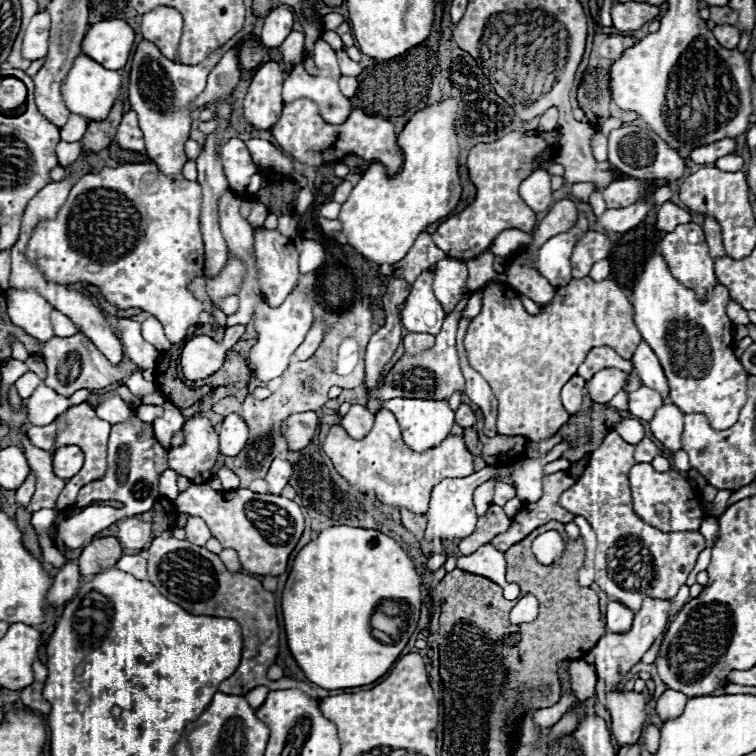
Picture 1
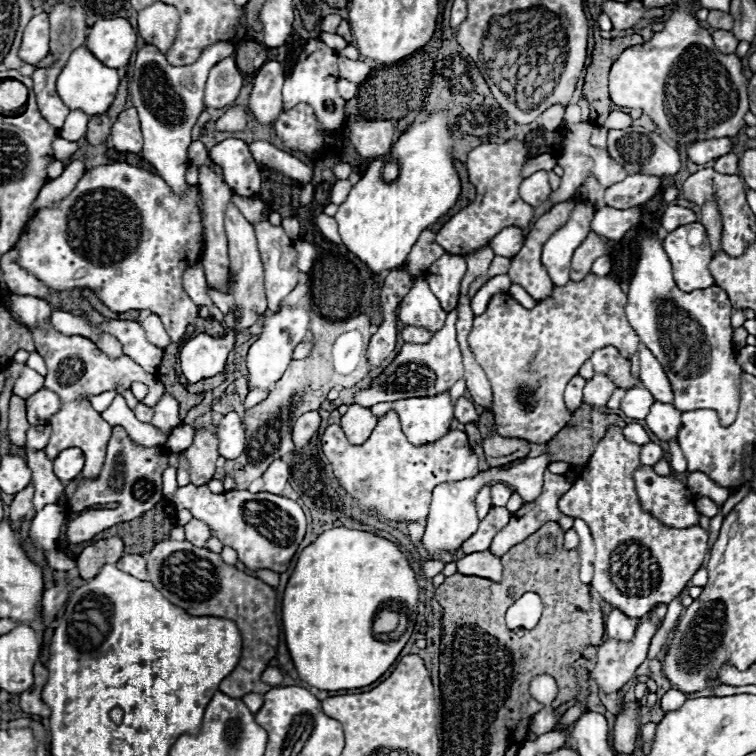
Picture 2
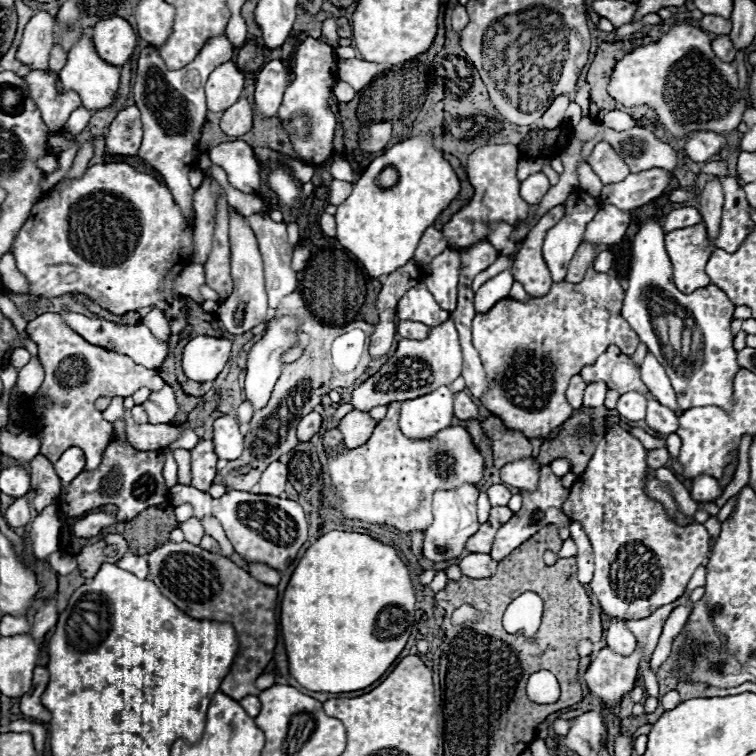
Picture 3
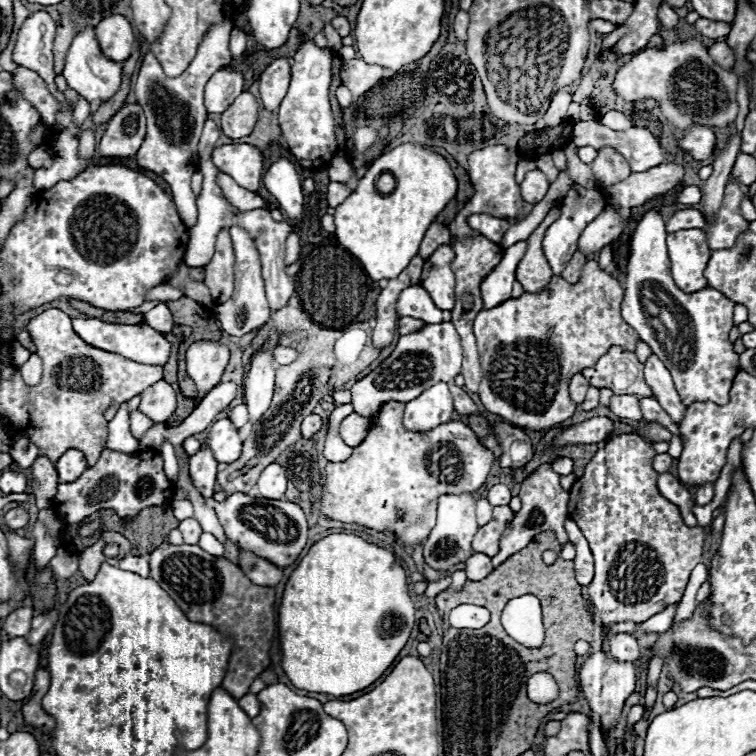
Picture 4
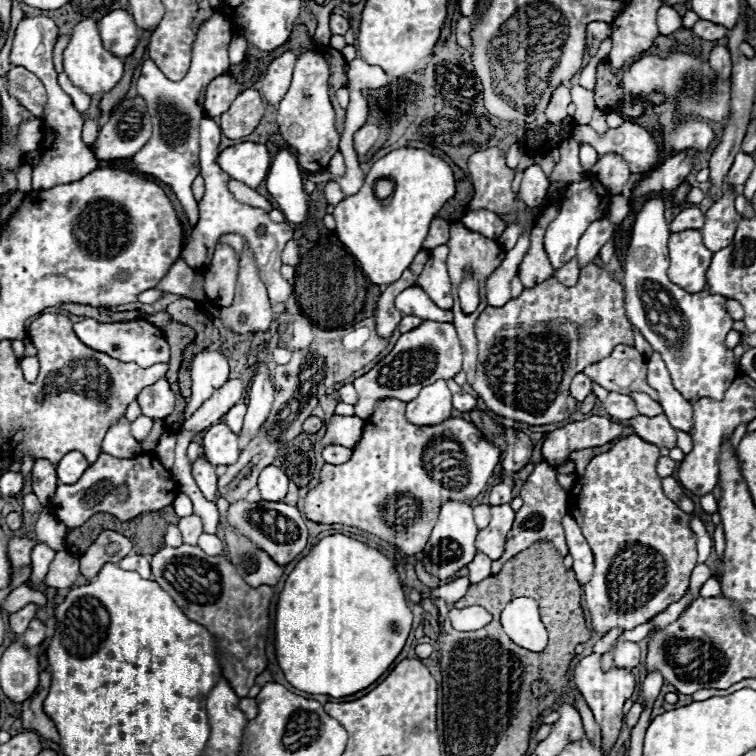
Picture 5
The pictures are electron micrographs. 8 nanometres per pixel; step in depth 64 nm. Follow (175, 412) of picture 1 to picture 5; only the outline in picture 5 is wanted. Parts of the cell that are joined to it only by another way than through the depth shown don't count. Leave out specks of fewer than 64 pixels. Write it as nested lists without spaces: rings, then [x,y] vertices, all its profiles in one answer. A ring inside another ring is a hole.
[[[160,378],[156,384],[144,388],[138,394],[138,404],[142,408],[142,414],[158,420],[166,418],[174,410],[174,402],[176,402],[176,396],[170,390],[166,378]]]

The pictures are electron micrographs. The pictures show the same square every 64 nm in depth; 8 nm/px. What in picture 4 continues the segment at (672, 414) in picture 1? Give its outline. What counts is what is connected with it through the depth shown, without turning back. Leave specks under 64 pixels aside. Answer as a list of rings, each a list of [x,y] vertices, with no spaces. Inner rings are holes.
[[[640,398],[640,408],[642,408],[642,414],[644,414],[644,420],[656,420],[656,422],[662,422],[672,434],[681,436],[679,426],[672,424],[672,420],[668,420],[668,414],[660,408],[658,400],[656,398]]]

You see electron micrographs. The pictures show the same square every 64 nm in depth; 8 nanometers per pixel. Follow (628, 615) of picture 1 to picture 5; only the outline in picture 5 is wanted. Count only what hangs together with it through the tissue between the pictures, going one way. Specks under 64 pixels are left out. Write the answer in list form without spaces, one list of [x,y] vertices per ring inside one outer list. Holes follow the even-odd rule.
[[[618,642],[614,650],[616,668],[634,668],[640,662],[640,648],[636,642]]]

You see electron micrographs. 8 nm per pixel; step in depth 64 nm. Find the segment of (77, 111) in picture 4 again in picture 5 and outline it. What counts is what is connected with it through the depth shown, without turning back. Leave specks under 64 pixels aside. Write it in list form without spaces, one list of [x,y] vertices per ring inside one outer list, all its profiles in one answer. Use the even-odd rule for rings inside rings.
[[[60,72],[60,74],[58,74],[58,82],[60,82],[62,90],[72,98],[72,102],[74,102],[76,110],[84,114],[84,112],[88,110],[88,106],[90,106],[90,96],[88,96],[82,88],[74,86],[74,84],[70,82],[70,78],[68,78],[68,74],[66,74],[66,72]]]

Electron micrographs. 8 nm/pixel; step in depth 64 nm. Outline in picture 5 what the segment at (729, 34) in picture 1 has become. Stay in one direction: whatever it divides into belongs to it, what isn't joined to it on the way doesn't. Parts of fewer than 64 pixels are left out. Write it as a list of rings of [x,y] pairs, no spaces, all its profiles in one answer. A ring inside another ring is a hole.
[[[716,46],[710,52],[710,66],[712,70],[720,76],[722,82],[730,80],[730,70],[732,70],[732,62],[730,62],[730,52],[724,46]]]

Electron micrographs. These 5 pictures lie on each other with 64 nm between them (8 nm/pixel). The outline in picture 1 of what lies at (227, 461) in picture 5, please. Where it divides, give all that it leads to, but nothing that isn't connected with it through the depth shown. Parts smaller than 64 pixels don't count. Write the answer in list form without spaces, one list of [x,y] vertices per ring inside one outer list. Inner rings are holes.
[[[228,414],[220,426],[220,454],[238,456],[248,440],[248,426],[238,414]]]

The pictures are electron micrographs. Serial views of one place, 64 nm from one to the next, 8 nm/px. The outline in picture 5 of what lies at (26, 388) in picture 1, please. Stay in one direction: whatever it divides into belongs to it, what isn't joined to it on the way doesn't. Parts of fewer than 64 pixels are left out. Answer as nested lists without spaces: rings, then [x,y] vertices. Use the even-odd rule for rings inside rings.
[[[22,358],[20,366],[22,366],[22,370],[24,370],[24,378],[26,378],[26,382],[34,382],[36,376],[38,376],[38,370],[40,370],[40,366],[38,366],[38,358]]]

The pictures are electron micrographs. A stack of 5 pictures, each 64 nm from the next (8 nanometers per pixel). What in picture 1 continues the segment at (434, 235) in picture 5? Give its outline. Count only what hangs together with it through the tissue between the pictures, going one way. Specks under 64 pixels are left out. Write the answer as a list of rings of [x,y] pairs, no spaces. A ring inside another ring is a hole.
[[[422,232],[414,246],[408,250],[404,260],[392,264],[392,272],[396,276],[404,276],[410,284],[420,276],[424,270],[432,268],[438,260],[442,260],[446,254],[432,242],[432,236],[428,232]]]

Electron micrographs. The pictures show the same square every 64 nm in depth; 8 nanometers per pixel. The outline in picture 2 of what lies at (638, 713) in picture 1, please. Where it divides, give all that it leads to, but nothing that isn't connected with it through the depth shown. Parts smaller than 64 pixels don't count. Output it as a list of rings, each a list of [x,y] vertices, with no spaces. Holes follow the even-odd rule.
[[[634,702],[630,708],[620,710],[616,716],[614,724],[614,750],[616,754],[632,754],[636,750],[636,740],[638,740],[638,710],[640,702]]]

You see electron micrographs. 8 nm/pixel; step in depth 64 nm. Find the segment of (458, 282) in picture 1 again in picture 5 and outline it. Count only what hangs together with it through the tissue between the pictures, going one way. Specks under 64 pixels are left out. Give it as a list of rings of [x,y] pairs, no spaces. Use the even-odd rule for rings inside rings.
[[[438,246],[430,252],[430,258],[420,272],[416,286],[422,288],[436,306],[450,310],[452,308],[452,294],[450,294],[450,278],[446,270],[446,258],[448,258],[448,248]]]

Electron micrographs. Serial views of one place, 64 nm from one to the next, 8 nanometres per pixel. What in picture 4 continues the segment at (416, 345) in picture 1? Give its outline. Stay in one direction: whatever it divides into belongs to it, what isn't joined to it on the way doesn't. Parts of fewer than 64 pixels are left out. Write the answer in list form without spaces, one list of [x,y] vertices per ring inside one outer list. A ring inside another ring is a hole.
[[[404,316],[398,320],[398,332],[400,334],[408,334],[408,332],[416,332],[418,328],[422,328],[424,322],[422,320],[416,320],[416,318],[410,318],[410,316]]]

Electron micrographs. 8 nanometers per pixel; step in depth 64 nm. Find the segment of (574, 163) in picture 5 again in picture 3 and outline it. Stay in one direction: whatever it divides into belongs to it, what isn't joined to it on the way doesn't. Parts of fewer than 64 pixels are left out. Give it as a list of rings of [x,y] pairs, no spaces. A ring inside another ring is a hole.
[[[578,164],[576,172],[578,172],[580,188],[584,188],[586,192],[592,192],[592,196],[600,196],[602,182],[600,182],[600,178],[592,172],[592,168],[590,168],[588,164]]]

